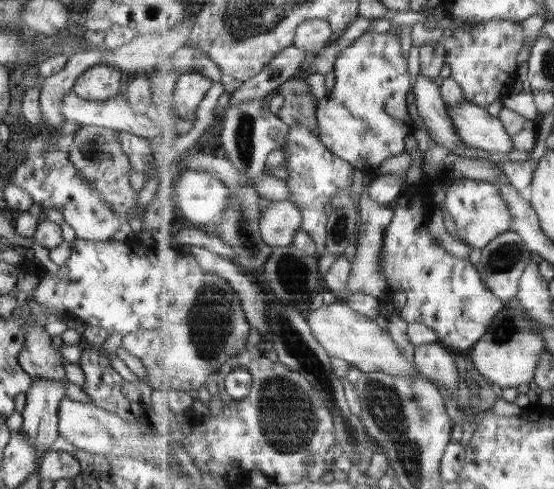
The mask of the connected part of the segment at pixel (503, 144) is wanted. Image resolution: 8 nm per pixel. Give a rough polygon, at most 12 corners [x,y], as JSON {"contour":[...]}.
{"contour":[[468,101],[449,113],[469,146],[515,151],[514,135],[489,109]]}

